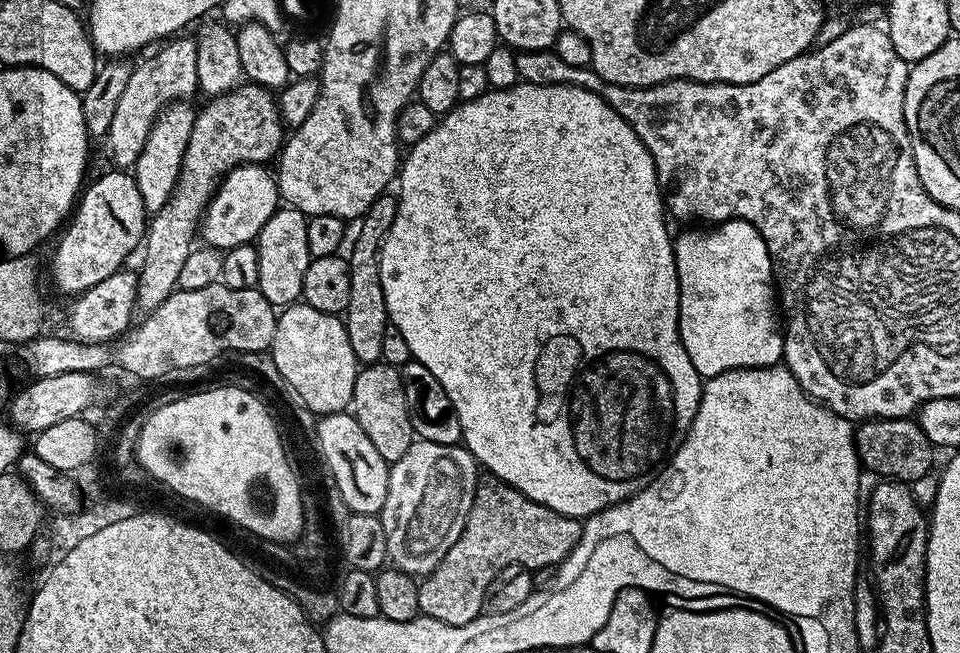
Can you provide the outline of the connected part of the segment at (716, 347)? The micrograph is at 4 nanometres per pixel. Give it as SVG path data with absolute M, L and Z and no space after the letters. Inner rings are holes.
M726 220L717 223L715 226L696 226L693 228L696 228L693 232L684 232L680 237L677 235L674 240L674 247L676 249L676 273L678 274L678 286L680 287L680 341L686 350L686 354L690 354L690 362L694 362L694 370L698 370L701 378L711 378L723 372L768 370L779 365L784 359L784 333L781 321L776 321L778 292L774 287L772 259L762 234L750 222L745 220Z

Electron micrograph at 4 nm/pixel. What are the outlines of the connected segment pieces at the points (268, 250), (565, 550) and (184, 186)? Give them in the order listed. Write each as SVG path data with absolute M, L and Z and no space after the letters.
M281 206L262 226L254 241L258 250L258 287L260 293L277 309L283 310L304 295L304 279L309 262L314 258L306 246L309 217L291 206Z
M494 475L477 479L472 509L458 542L446 550L446 558L438 562L433 572L419 581L421 613L451 627L467 629L475 625L482 616L484 596L505 567L519 564L535 570L560 566L571 557L581 529L579 519L563 516L545 504L529 500Z
M251 82L241 83L224 96L217 96L207 101L208 105L197 111L194 130L190 130L190 142L186 146L186 154L182 158L182 166L178 174L178 182L162 210L151 217L142 241L144 265L138 268L136 281L136 306L141 313L153 312L166 298L177 291L182 264L194 249L192 239L197 239L208 203L212 195L220 187L221 180L240 164L263 165L281 151L282 141L286 136L286 125L280 118L280 105L277 97L267 88Z

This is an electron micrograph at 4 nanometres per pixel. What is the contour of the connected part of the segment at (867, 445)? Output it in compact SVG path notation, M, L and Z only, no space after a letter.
M915 419L866 420L855 429L856 455L865 469L877 472L880 478L897 482L920 480L932 468L934 445L926 438Z

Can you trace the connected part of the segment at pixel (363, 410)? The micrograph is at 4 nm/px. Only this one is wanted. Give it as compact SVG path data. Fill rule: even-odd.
M382 360L363 365L356 373L350 408L354 410L357 427L366 432L378 454L389 464L402 458L416 439L397 367Z

